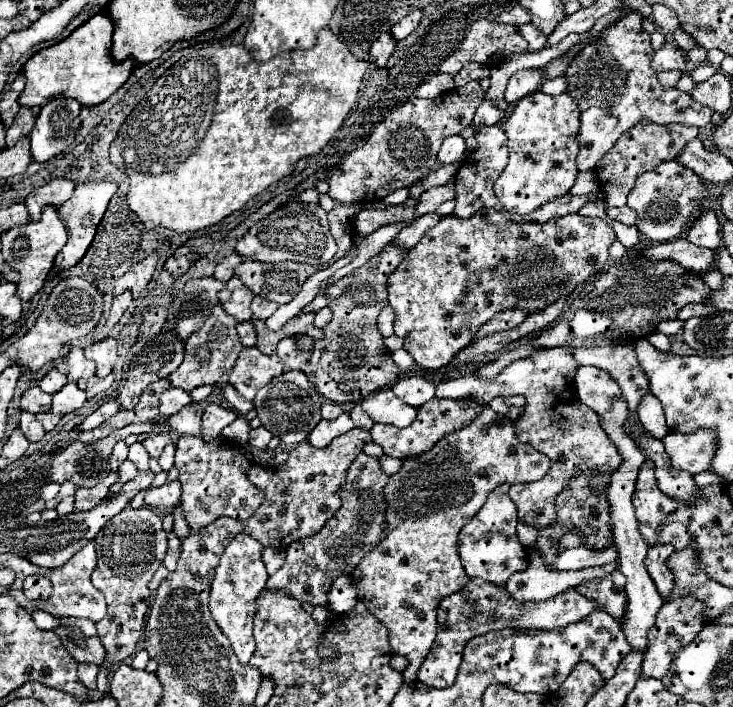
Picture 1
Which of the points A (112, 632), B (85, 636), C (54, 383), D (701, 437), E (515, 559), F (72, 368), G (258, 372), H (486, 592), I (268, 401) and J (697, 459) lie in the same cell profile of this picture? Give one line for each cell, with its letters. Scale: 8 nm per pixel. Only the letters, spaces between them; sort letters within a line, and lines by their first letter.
A
B
C
D J
E
F
G
H
I

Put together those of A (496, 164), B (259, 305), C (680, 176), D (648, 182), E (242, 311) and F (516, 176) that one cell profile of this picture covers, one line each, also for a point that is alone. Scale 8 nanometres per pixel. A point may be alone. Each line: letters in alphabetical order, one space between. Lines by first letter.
A
B
C D
E
F

